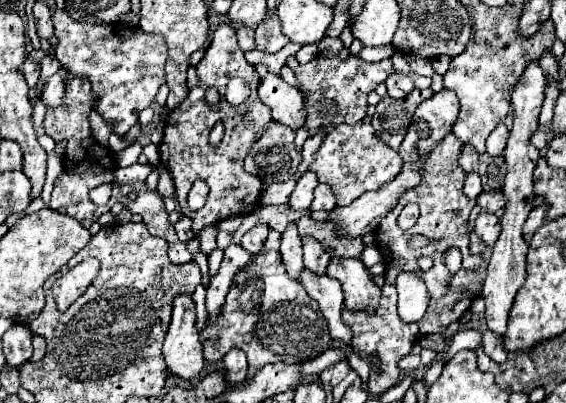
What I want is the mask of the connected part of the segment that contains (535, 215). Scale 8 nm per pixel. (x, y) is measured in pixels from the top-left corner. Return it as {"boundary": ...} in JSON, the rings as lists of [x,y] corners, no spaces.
{"boundary":[[[541,204],[541,206],[537,206],[537,208],[533,208],[529,212],[529,218],[525,220],[525,226],[523,226],[523,238],[525,238],[525,242],[531,242],[537,226],[543,224],[545,212],[547,212],[547,204]]]}

